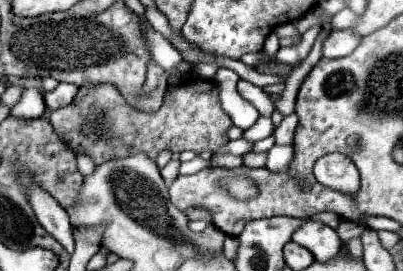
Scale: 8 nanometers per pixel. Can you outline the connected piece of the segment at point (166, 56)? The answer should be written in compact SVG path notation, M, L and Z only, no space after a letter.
M148 24L148 30L144 30L144 32L148 32L148 46L150 46L150 54L152 54L152 60L154 62L158 62L164 70L174 70L180 62L182 62L182 56L180 56L180 52L176 52L172 46L170 46L170 42L166 42L166 38L162 36L162 34L158 34L150 24Z

